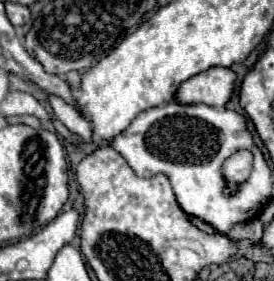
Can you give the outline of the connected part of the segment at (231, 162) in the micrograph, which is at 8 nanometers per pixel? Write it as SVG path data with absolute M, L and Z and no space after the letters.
M239 150L223 162L221 174L223 174L223 180L225 180L225 188L223 188L225 196L235 194L237 188L249 178L251 164L253 164L253 154L249 150Z

